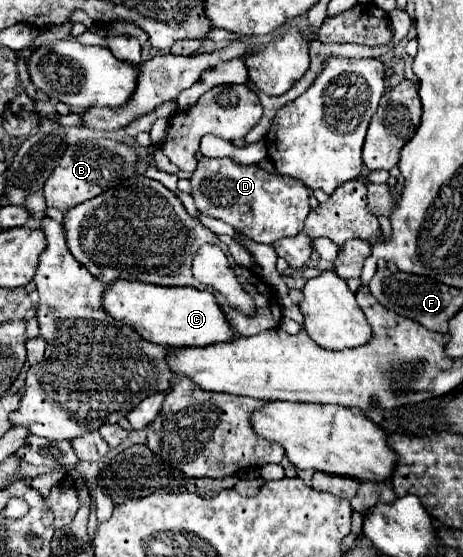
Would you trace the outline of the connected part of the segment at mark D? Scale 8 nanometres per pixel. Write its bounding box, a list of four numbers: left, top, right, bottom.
[190,158,310,244]

